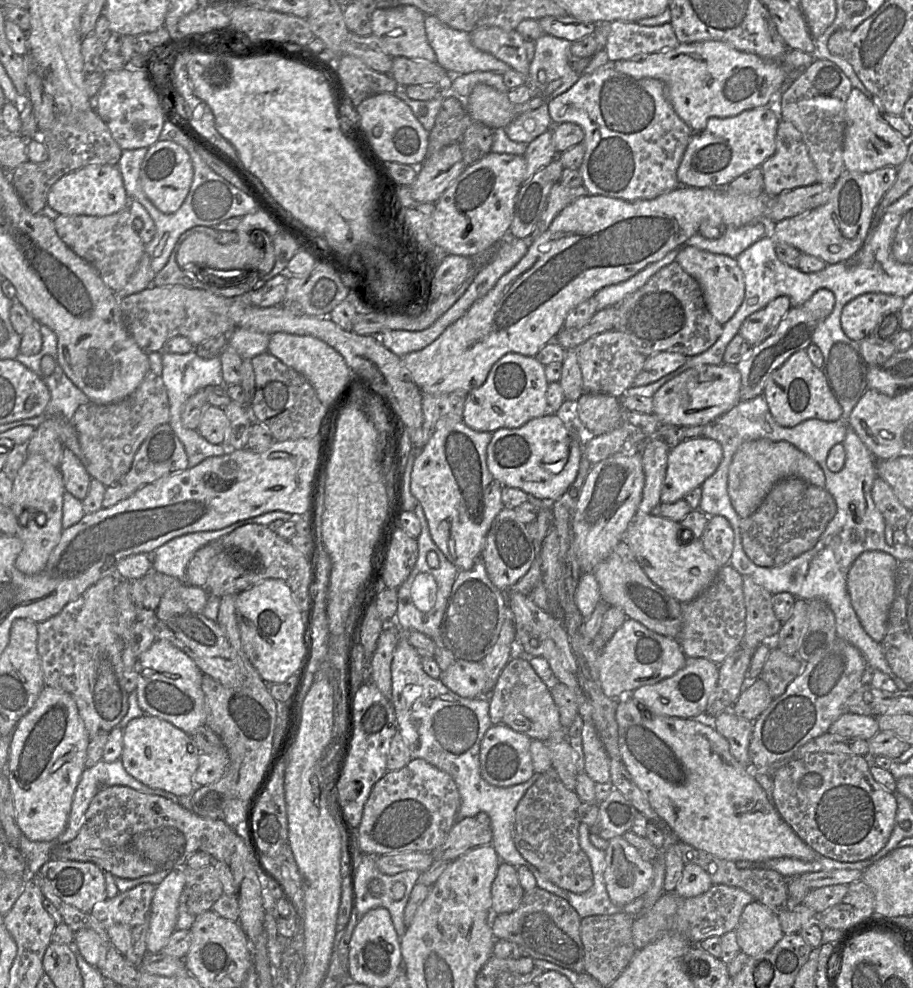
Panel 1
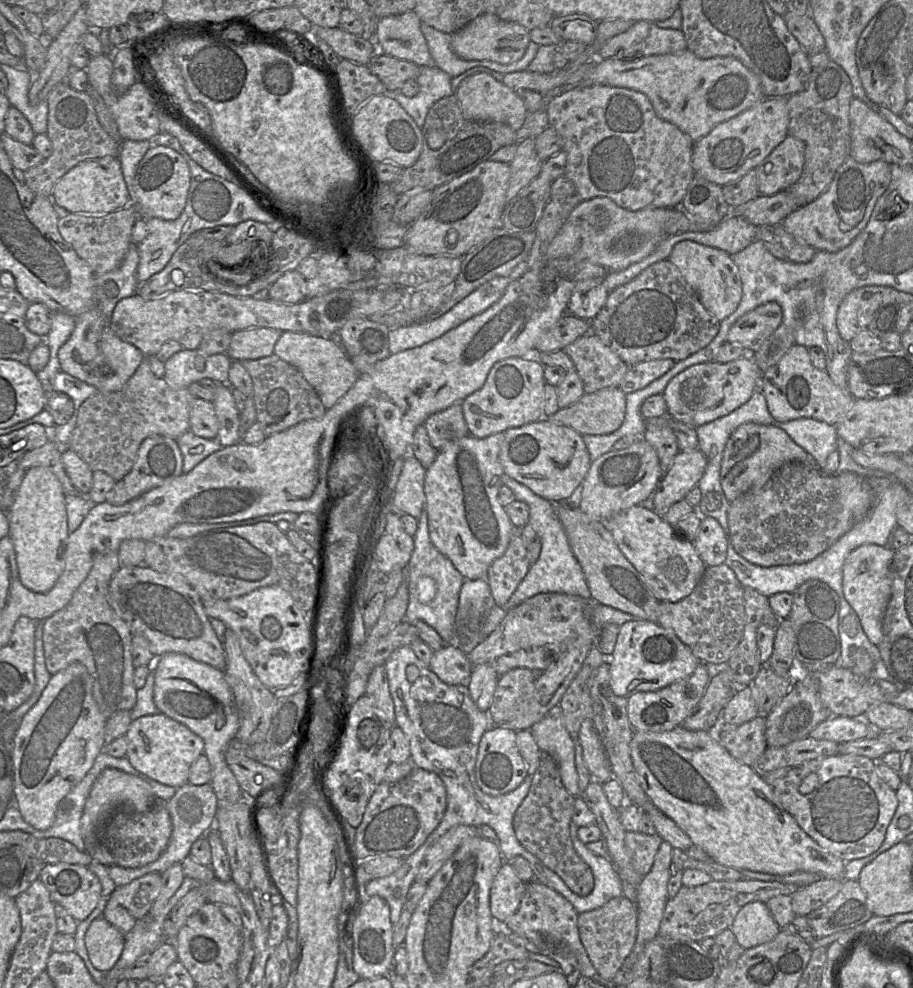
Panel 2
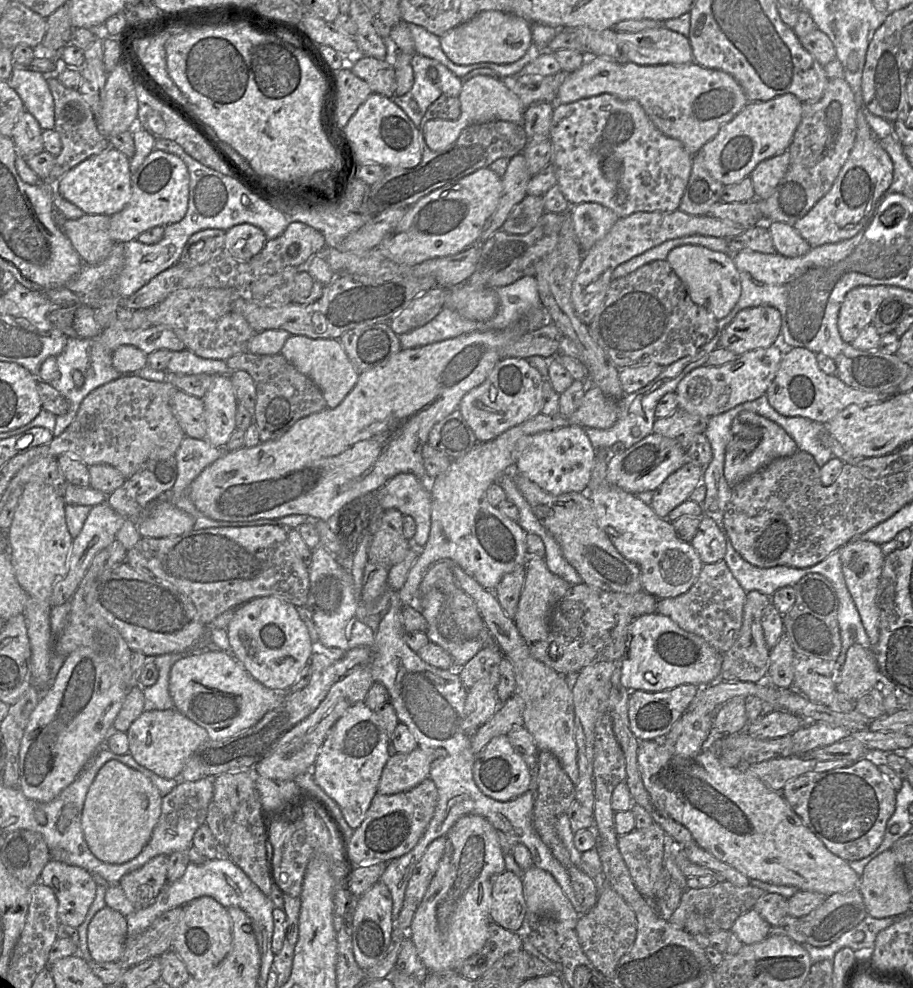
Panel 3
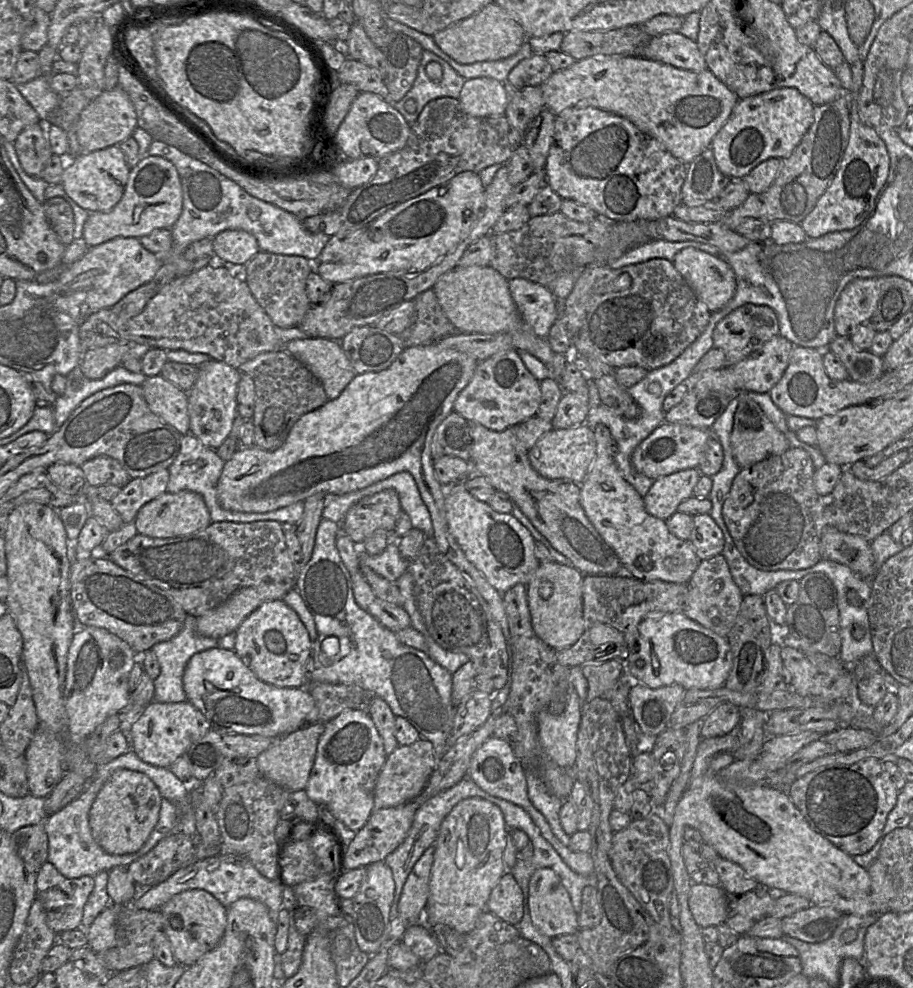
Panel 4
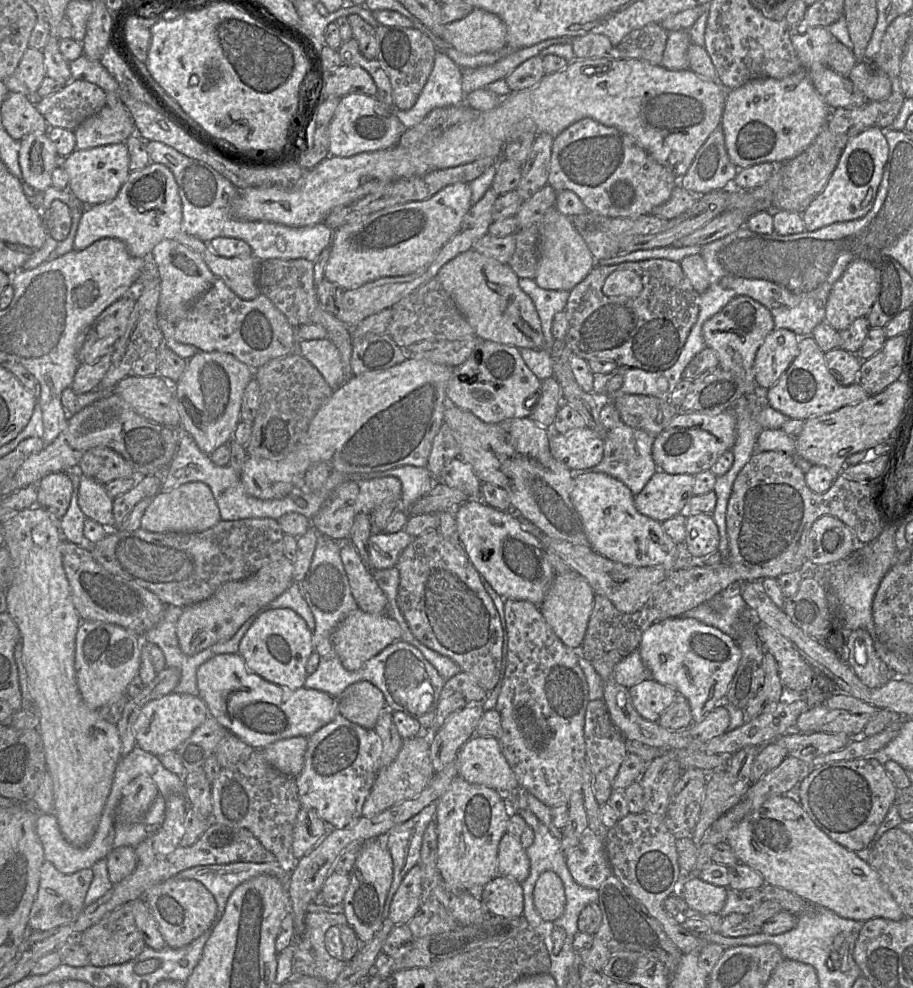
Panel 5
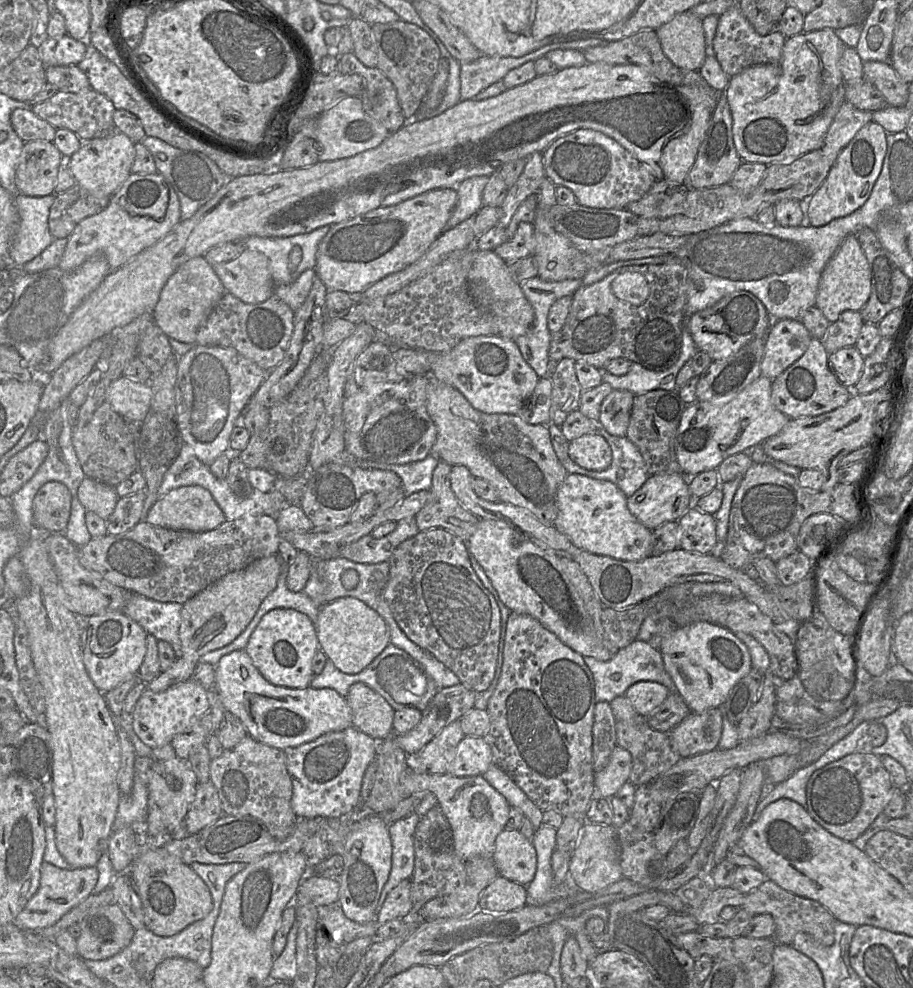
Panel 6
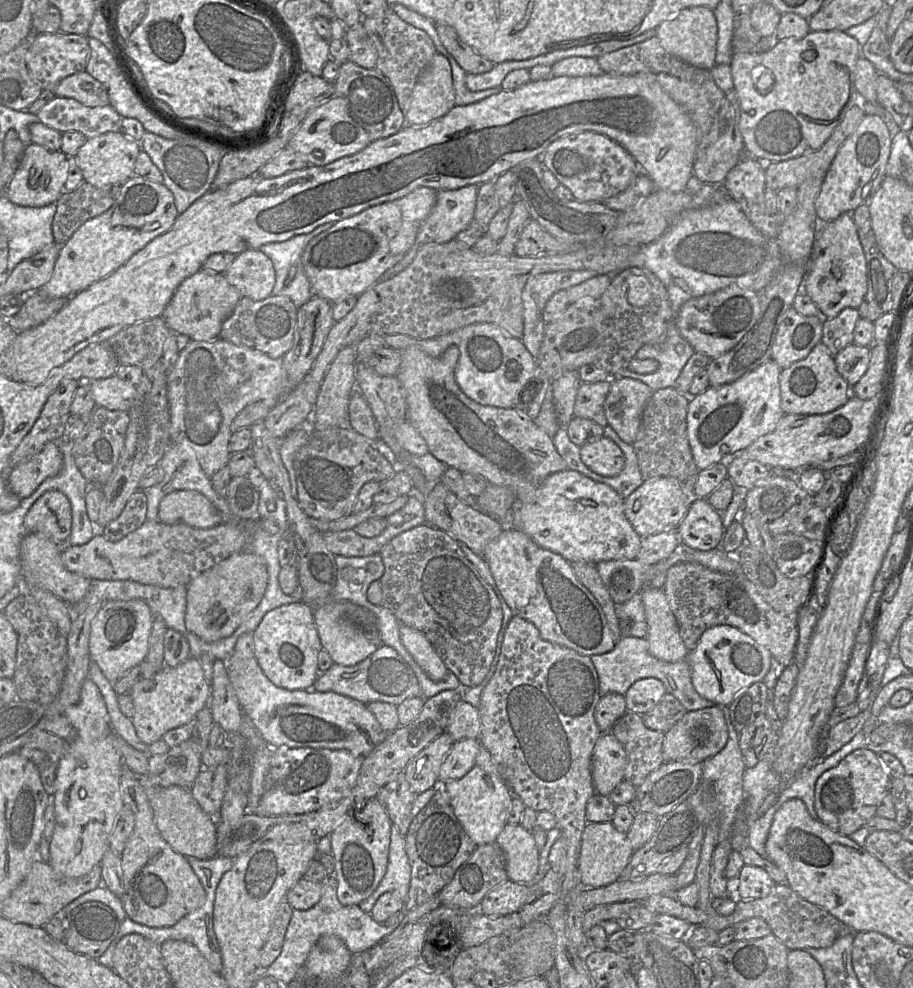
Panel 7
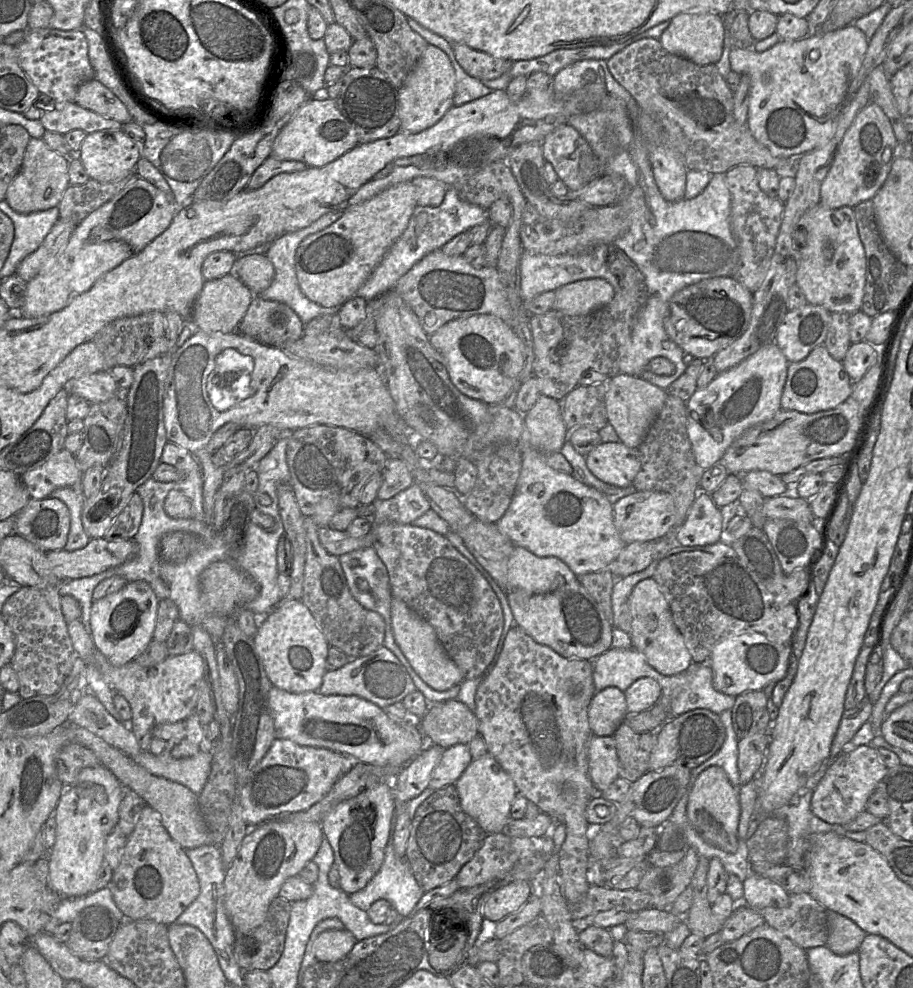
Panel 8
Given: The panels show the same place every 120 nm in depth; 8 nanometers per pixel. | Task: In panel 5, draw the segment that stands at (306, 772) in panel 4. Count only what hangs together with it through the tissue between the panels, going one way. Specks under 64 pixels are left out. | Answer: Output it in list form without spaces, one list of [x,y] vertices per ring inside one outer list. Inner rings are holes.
[[[308,737],[278,740],[262,749],[265,759],[280,772],[296,778],[304,766]]]

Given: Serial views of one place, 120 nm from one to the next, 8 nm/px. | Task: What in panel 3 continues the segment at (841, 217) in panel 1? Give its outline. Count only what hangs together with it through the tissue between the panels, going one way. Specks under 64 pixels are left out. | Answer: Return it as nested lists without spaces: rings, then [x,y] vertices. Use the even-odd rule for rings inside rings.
[[[861,108],[857,111],[857,135],[847,160],[829,191],[792,226],[811,247],[836,243],[854,237],[867,224],[876,202],[893,180],[893,162],[881,147]]]

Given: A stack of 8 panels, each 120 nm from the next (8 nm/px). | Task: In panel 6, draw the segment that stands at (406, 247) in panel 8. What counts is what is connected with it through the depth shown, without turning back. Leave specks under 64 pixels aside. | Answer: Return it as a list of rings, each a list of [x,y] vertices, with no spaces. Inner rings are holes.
[[[475,176],[468,178],[458,184],[456,206],[444,228],[451,229],[464,220],[477,214],[483,206],[482,193],[488,182],[488,176]]]

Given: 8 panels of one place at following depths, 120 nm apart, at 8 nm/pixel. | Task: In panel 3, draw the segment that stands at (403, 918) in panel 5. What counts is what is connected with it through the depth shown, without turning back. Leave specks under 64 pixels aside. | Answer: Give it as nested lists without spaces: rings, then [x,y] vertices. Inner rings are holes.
[[[442,836],[427,847],[409,879],[404,901],[419,906],[438,869],[445,846],[446,836]]]

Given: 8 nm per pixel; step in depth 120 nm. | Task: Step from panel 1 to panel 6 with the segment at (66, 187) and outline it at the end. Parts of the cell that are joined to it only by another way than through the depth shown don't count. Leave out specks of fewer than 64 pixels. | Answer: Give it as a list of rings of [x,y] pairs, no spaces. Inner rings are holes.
[[[113,131],[101,137],[83,141],[81,147],[71,155],[70,170],[76,184],[88,190],[96,197],[112,196],[132,173],[132,164],[135,158],[135,143],[124,133]]]

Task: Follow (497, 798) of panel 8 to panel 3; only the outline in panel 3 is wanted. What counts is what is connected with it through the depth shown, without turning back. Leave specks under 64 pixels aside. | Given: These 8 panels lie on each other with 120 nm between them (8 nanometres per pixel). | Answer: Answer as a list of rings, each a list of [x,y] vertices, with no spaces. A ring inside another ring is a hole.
[[[417,747],[411,753],[395,753],[388,759],[378,784],[378,794],[406,792],[430,778],[434,750]],[[478,815],[463,816],[448,831],[443,857],[409,929],[409,937],[429,972],[456,970],[464,960],[483,948],[488,939],[488,928],[491,923],[492,882],[505,870],[504,854],[497,830],[485,818]]]

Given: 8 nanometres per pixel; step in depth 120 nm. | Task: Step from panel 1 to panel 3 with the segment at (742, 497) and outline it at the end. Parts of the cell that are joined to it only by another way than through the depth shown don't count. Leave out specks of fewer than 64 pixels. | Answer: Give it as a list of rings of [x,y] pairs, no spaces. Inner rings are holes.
[[[750,411],[740,412],[732,421],[725,450],[724,477],[733,488],[771,461],[791,456],[798,451],[792,437],[777,423]]]

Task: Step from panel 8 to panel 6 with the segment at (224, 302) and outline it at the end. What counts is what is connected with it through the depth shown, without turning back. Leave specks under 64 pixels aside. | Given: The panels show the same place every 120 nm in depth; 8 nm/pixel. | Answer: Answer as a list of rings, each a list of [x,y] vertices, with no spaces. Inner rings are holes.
[[[197,256],[180,265],[164,285],[154,308],[156,325],[167,335],[183,343],[196,344],[197,332],[226,292],[212,265]]]

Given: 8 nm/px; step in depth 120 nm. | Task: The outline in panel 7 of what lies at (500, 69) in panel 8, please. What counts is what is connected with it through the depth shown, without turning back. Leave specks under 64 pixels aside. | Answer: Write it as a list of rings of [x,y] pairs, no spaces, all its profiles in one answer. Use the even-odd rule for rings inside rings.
[[[435,23],[435,27],[441,42],[465,72],[482,74],[494,67],[495,63],[466,44],[452,27],[444,23]]]

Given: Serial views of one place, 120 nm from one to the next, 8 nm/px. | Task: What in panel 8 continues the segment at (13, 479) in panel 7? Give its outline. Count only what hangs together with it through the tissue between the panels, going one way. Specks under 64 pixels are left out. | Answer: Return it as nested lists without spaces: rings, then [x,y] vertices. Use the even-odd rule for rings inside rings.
[[[63,448],[40,467],[20,476],[30,498],[43,499],[65,487],[80,487],[83,472],[73,454]]]

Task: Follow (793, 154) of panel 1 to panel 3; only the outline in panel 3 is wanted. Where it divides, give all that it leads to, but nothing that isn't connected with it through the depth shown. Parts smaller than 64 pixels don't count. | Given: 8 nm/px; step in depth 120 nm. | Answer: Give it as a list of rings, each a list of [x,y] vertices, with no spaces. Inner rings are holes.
[[[787,150],[759,162],[749,175],[755,199],[768,197],[785,175],[788,166],[789,153]]]

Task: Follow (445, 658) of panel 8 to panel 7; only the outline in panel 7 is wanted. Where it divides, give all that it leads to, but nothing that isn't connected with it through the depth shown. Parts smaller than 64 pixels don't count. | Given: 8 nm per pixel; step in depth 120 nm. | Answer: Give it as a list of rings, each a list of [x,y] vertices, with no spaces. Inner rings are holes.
[[[400,624],[399,633],[402,644],[425,674],[433,681],[442,680],[448,668],[426,636],[403,624]]]

